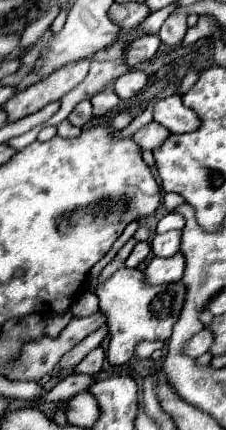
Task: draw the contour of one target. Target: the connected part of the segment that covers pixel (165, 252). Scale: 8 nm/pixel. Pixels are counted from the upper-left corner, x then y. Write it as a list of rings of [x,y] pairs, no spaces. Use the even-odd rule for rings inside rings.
[[[178,229],[160,233],[152,241],[152,251],[156,257],[172,257],[172,253],[180,249],[180,241],[182,241],[182,231]]]

